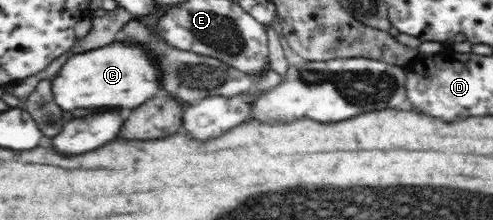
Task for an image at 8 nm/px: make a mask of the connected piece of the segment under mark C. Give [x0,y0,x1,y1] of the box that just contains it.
[53,41,161,110]

